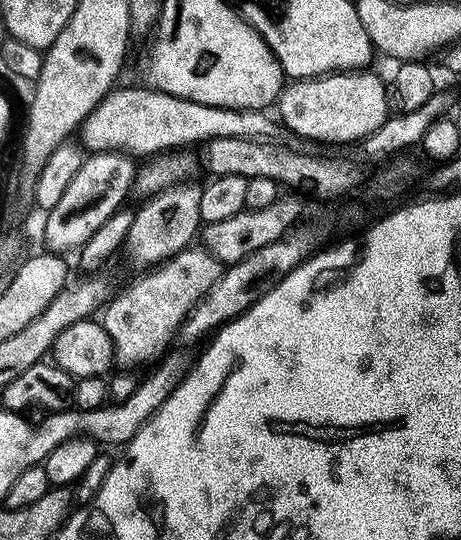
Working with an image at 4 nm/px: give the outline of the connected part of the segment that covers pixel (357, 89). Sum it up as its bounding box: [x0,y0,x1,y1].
[279,70,390,144]

